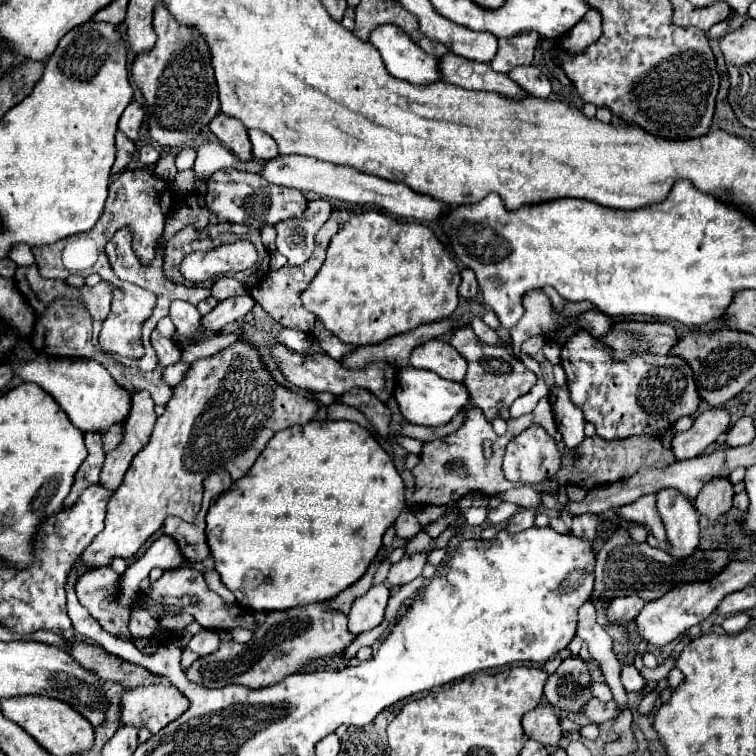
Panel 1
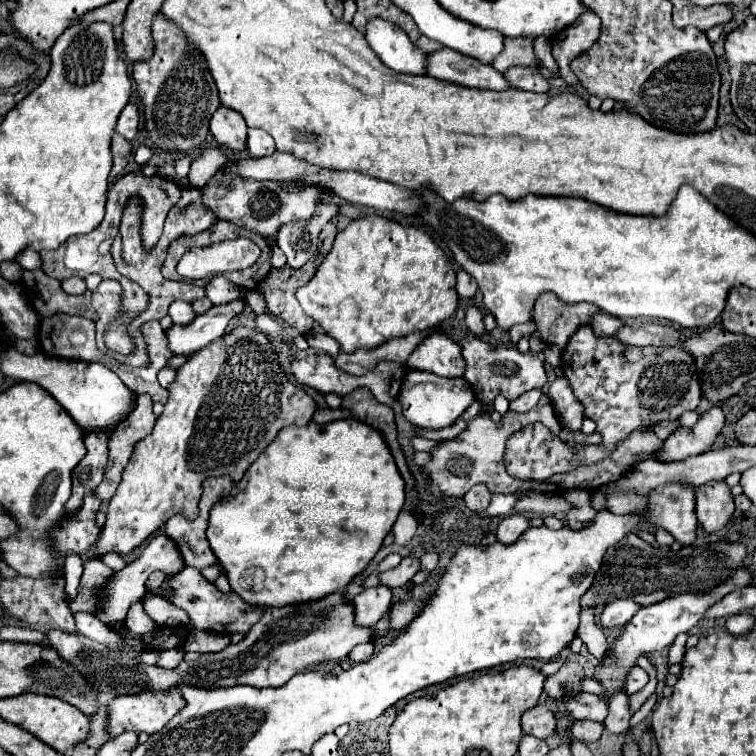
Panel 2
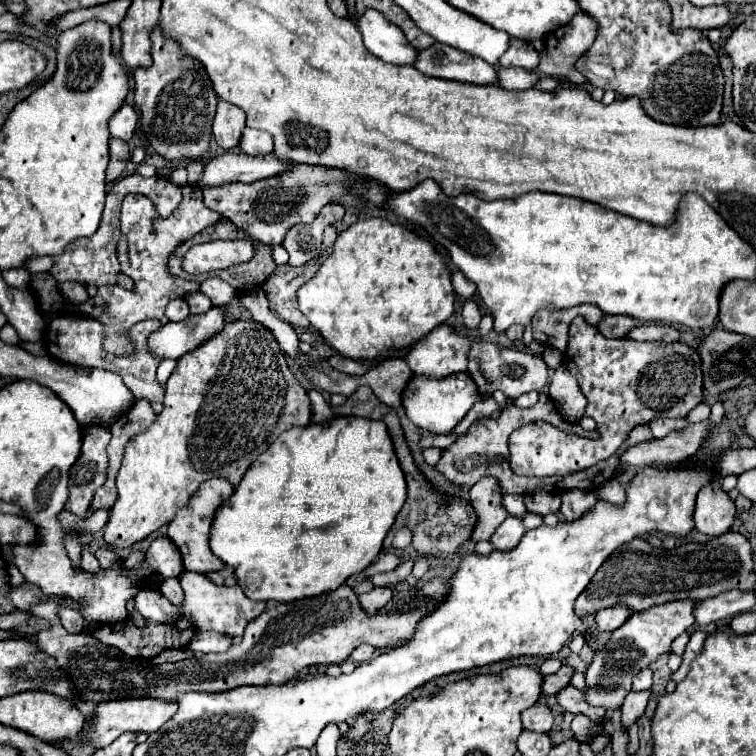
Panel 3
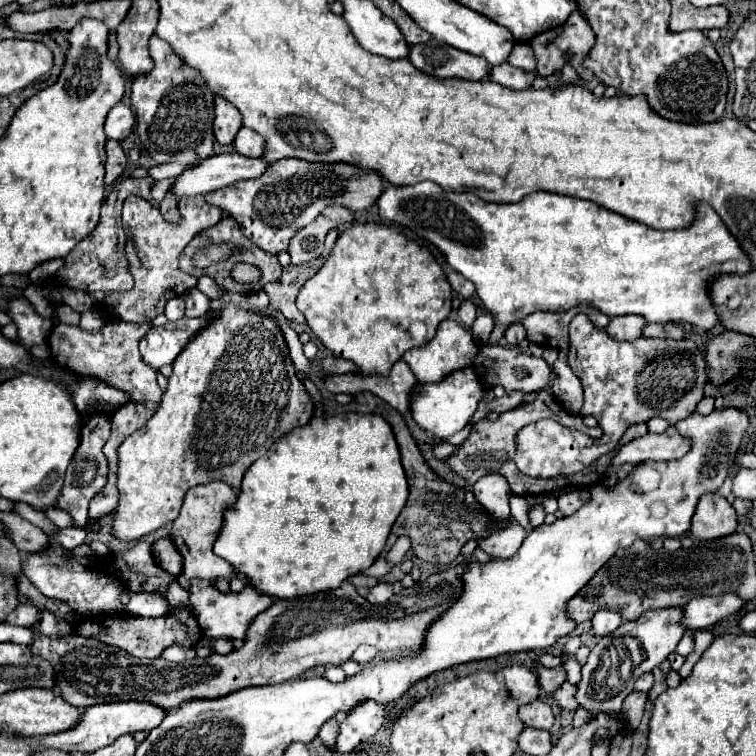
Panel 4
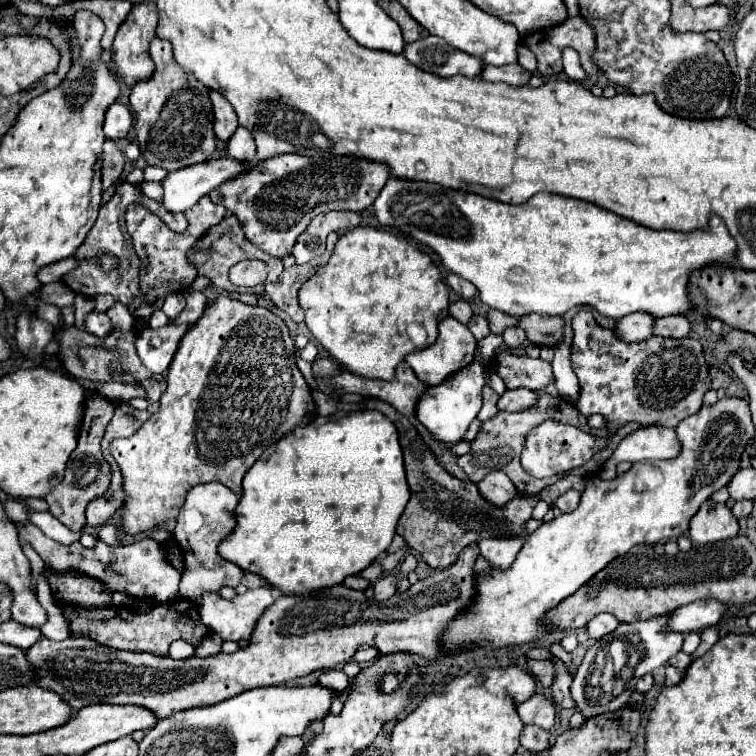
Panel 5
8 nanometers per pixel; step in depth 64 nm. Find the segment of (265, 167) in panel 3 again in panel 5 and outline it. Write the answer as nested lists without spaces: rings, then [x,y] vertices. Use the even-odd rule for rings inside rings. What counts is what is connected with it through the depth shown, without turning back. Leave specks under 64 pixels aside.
[[[228,156],[212,158],[202,164],[192,164],[188,168],[176,170],[162,180],[164,196],[162,206],[168,212],[186,212],[192,208],[202,196],[210,194],[216,186],[232,176],[238,176],[248,166],[240,164],[238,160],[230,160]]]

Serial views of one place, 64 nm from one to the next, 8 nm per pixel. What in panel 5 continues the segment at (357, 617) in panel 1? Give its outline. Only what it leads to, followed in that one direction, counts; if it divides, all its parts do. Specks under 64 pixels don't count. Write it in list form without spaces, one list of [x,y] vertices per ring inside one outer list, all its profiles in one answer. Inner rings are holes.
[[[386,574],[386,576],[382,576],[380,580],[376,580],[374,586],[372,586],[372,588],[374,588],[374,600],[382,602],[382,600],[392,598],[394,592],[396,592],[396,584],[398,584],[398,580],[396,580],[396,576],[392,576],[392,574]]]

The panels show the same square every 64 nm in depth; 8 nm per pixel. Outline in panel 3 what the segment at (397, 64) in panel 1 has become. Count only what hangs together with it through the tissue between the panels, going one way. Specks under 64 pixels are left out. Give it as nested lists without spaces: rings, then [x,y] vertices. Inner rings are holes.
[[[366,8],[360,16],[354,10],[350,20],[356,24],[358,32],[362,34],[364,46],[368,52],[378,56],[380,60],[392,64],[412,64],[416,58],[416,50],[408,44],[404,32],[396,28],[396,24],[388,22],[388,18],[380,16],[374,8]]]

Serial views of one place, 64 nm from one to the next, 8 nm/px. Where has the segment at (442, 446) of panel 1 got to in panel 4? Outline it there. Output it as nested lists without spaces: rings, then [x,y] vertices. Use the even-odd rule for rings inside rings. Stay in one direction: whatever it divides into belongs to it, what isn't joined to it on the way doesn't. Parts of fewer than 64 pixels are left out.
[[[546,390],[538,392],[536,400],[530,402],[530,404],[522,404],[520,408],[512,410],[512,412],[504,412],[500,414],[496,420],[480,420],[474,424],[474,430],[470,434],[470,438],[462,444],[462,448],[450,456],[450,466],[454,472],[458,472],[460,476],[464,476],[470,484],[476,484],[482,476],[486,476],[488,472],[498,472],[502,476],[508,478],[510,482],[510,490],[518,496],[538,496],[544,492],[544,480],[536,480],[536,478],[530,478],[530,476],[524,476],[516,464],[514,464],[514,454],[516,454],[516,434],[536,422],[536,420],[542,420],[542,418],[552,418],[552,420],[558,420],[560,424],[568,426],[568,428],[574,428],[574,430],[580,430],[588,436],[602,436],[602,430],[600,428],[588,428],[584,424],[584,416],[582,414],[572,414],[568,412],[552,394],[548,394]]]

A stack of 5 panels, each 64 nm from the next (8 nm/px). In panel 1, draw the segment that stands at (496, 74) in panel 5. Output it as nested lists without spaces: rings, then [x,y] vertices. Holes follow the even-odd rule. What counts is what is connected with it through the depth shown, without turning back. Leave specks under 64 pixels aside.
[[[516,66],[508,72],[508,78],[512,78],[530,96],[548,98],[548,94],[552,92],[550,80],[538,66]]]

